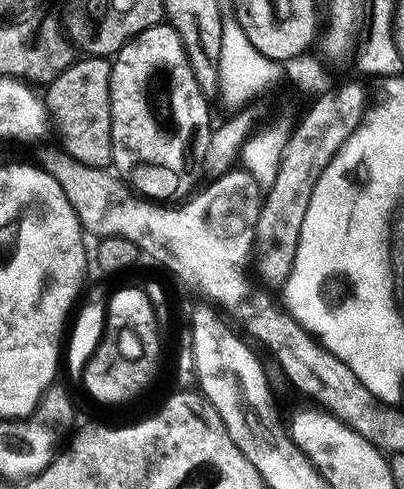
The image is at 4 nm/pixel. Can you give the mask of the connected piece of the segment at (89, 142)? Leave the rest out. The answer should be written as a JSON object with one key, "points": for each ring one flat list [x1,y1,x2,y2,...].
{"points":[[81,56,49,83,43,94,52,125,65,136,68,153,88,166,108,167,113,161,111,144,111,100,109,85,113,71,108,57]]}

